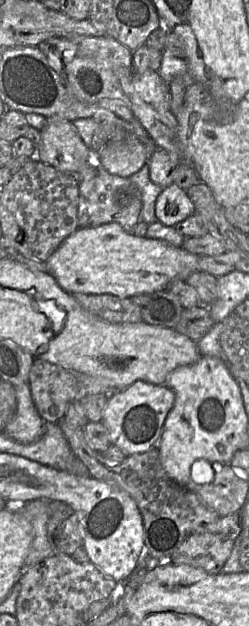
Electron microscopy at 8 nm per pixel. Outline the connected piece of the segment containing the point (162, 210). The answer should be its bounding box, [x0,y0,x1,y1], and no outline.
[155,183,195,226]

